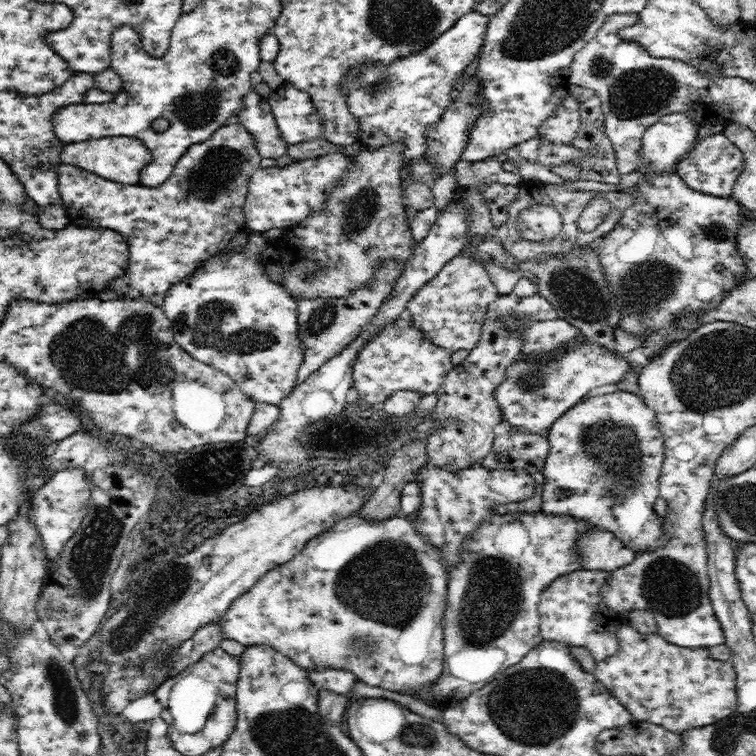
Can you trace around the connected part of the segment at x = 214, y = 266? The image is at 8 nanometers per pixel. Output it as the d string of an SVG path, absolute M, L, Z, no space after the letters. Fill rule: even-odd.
M258 231L248 232L244 250L226 248L208 258L184 280L165 292L161 309L172 321L174 340L196 360L230 375L239 389L255 402L279 405L294 388L296 374L304 362L304 345L298 335L298 305L294 297L270 279L262 265L261 252L269 240Z

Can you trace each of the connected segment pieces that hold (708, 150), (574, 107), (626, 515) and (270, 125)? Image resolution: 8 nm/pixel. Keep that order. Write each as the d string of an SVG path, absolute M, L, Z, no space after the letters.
M722 132L711 134L710 138L702 138L687 158L677 164L676 176L680 176L697 192L728 197L733 194L734 183L741 175L743 164L743 152Z
M568 92L566 100L556 106L553 116L550 116L538 129L536 139L542 139L550 143L570 144L577 135L581 124L579 114L580 103Z
M597 392L594 396L589 397L584 402L576 403L572 408L569 408L564 415L560 416L556 422L550 427L549 434L546 436L550 445L550 452L546 455L546 462L544 464L545 486L542 494L542 508L541 510L546 514L566 514L586 520L594 527L601 527L614 534L624 543L630 550L634 552L652 552L660 546L666 546L669 537L663 530L663 517L656 515L654 511L655 501L659 498L659 481L661 476L661 469L664 461L665 444L664 437L658 429L658 421L654 411L643 402L640 395L631 392L612 392L612 394L604 394L604 392Z
M254 89L243 100L243 112L235 118L253 136L262 158L280 158L288 143L282 139L272 109Z

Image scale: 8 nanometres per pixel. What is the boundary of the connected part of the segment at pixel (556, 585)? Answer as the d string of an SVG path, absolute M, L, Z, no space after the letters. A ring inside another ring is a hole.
M580 569L559 576L552 584L548 584L542 592L539 603L539 623L543 640L556 640L568 645L583 646L590 651L596 662L614 656L618 652L620 641L617 637L618 631L612 627L617 627L619 623L625 622L628 612L616 613L607 608L601 590L604 582L608 580L608 576L610 576L610 571Z

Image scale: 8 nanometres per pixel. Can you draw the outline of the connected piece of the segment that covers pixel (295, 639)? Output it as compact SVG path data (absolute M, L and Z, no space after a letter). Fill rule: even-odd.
M358 512L352 513L341 518L337 524L326 530L323 534L304 545L304 548L292 560L284 564L277 565L258 579L258 582L248 589L248 592L242 594L240 598L234 600L230 609L219 620L223 638L236 640L244 646L268 645L283 655L290 657L298 666L311 670L314 666L323 666L326 668L335 668L336 670L347 670L357 676L358 681L365 682L370 686L380 686L386 690L393 690L402 694L409 694L422 702L432 705L432 697L424 688L430 688L438 676L442 674L442 660L444 648L444 625L443 616L447 608L447 584L448 572L445 562L441 557L441 550L434 548L418 531L416 531L416 522L407 520L405 517L394 516L384 522L375 522L374 520L364 519L358 515Z

